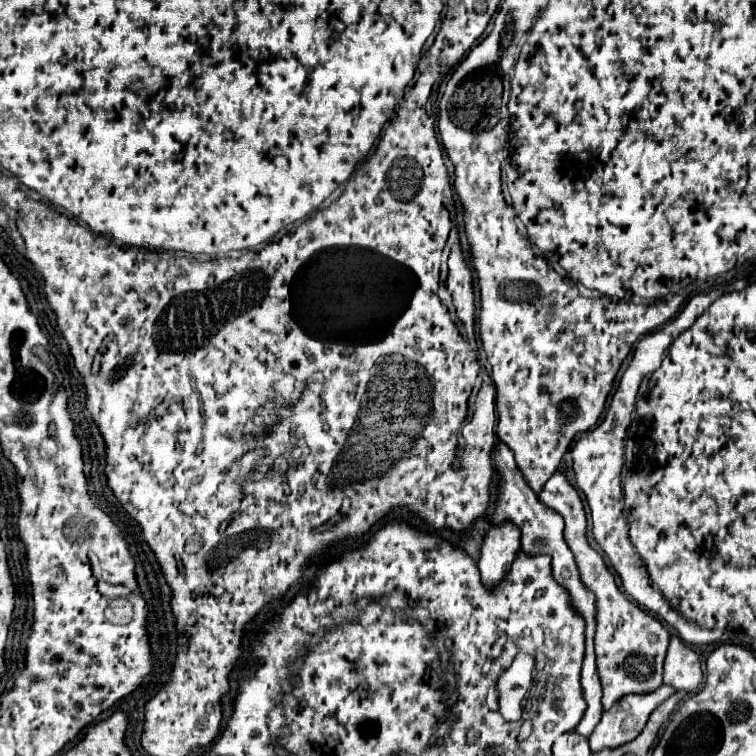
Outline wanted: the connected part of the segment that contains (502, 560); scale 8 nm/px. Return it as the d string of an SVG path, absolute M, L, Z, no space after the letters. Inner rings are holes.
M513 523L491 527L485 533L479 557L479 571L485 587L495 587L503 579L519 547L521 547L521 531L517 531L517 525Z

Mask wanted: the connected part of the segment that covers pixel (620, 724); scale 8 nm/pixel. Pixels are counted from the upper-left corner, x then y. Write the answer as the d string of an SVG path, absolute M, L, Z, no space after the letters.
M661 685L647 695L625 695L609 711L603 713L599 725L589 737L593 751L605 747L617 747L633 741L645 727L653 709L657 709L667 697L675 693L673 687Z

